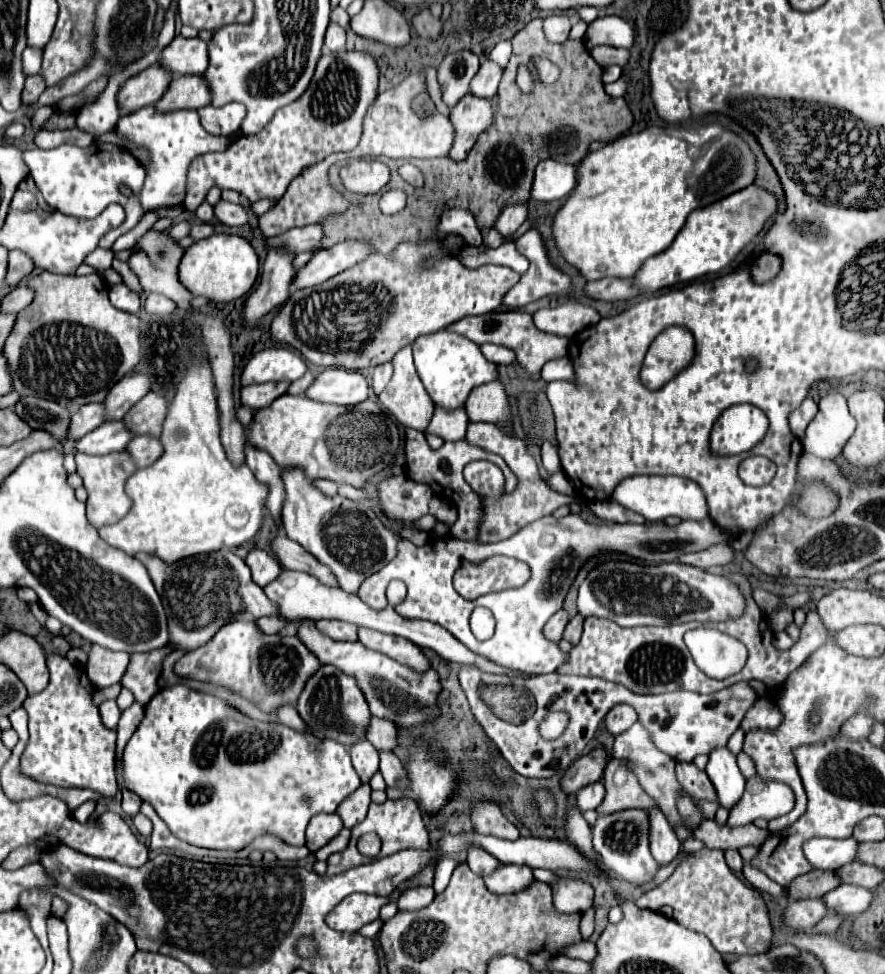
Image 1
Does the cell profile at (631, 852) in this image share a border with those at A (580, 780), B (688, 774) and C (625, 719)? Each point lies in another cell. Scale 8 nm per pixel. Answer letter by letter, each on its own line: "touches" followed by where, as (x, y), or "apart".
A: apart
B: apart
C: apart

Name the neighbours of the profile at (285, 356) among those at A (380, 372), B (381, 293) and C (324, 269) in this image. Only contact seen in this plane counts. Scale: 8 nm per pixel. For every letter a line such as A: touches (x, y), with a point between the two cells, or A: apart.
A: apart
B: touches (296, 352)
C: apart

